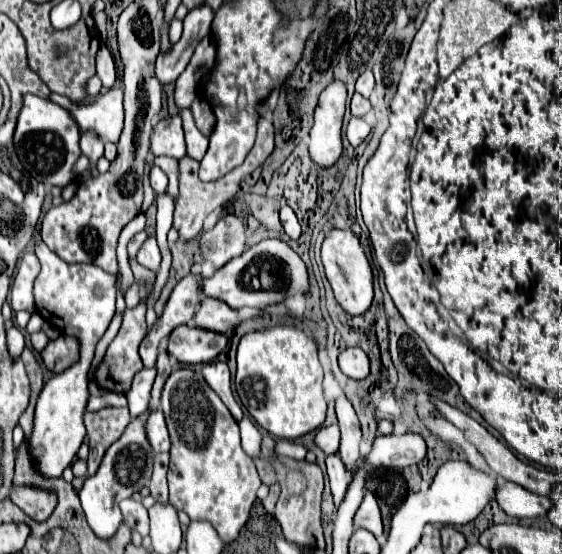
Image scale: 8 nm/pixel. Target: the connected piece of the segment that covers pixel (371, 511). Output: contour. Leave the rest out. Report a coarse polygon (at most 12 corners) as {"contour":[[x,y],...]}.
{"contour":[[366,492],[354,516],[354,526],[384,532],[378,500]]}

